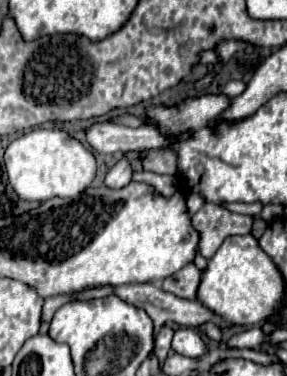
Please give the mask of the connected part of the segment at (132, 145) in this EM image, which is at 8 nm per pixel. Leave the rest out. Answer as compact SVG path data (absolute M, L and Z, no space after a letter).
M94 122L86 128L86 140L96 152L114 154L114 152L142 152L166 148L170 142L164 134L160 134L154 126L128 128L120 124Z

